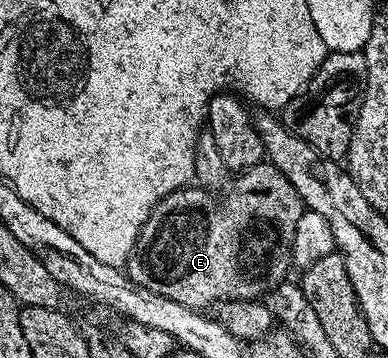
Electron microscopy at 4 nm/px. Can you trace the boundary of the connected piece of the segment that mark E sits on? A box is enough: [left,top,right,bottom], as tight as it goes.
[126,160,306,311]

